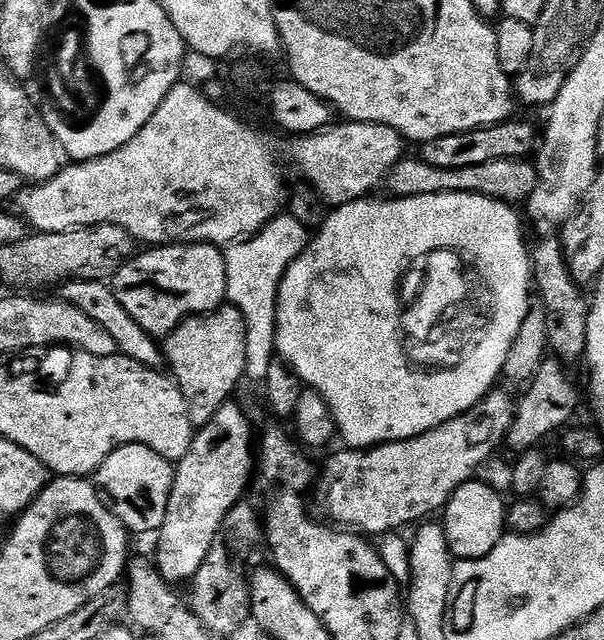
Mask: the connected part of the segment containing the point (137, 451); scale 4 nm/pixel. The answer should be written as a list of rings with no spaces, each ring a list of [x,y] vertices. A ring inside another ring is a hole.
[[[123,445],[104,460],[102,467],[96,469],[94,484],[104,506],[128,528],[129,534],[155,534],[162,527],[162,523],[166,523],[166,503],[170,503],[175,474],[173,462],[158,455],[158,451],[150,451],[150,447],[145,445]]]

